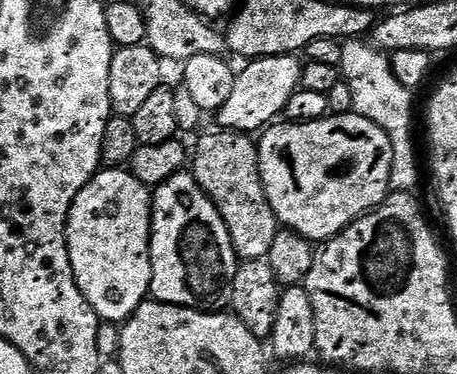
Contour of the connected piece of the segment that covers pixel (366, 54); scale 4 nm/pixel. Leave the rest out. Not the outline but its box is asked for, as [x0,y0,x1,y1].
[339,40,421,192]

